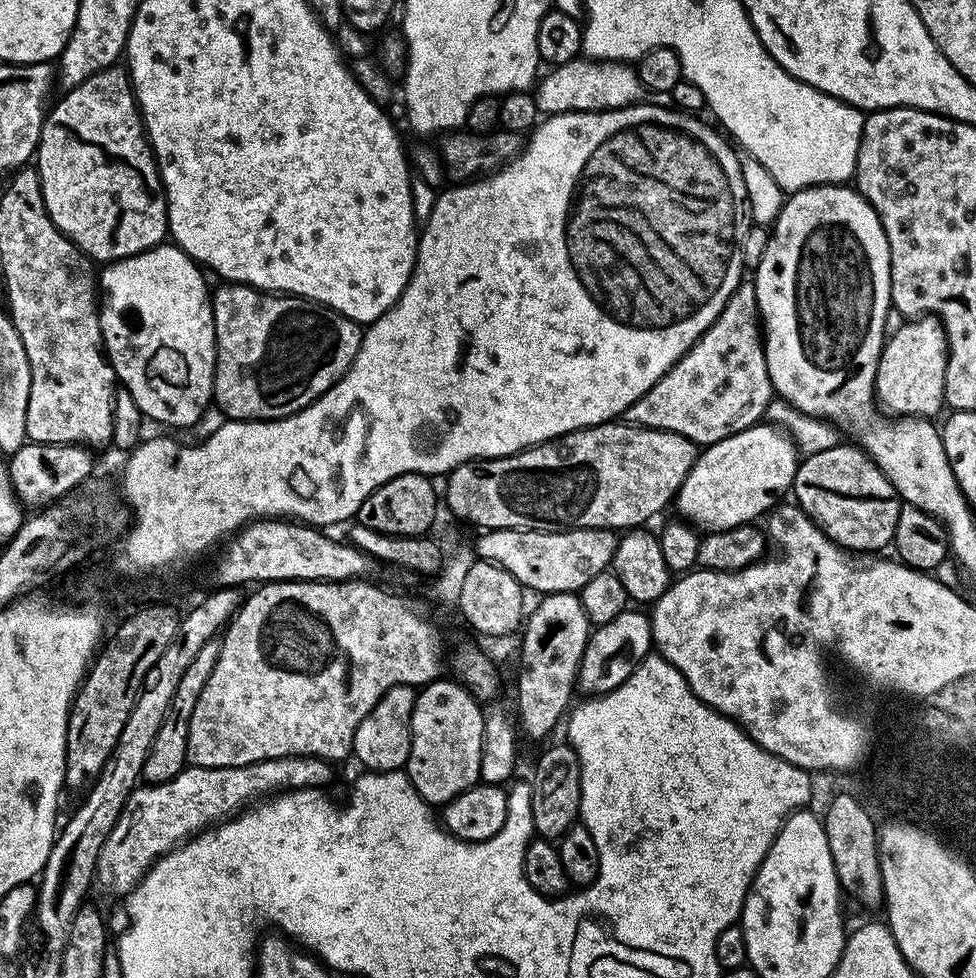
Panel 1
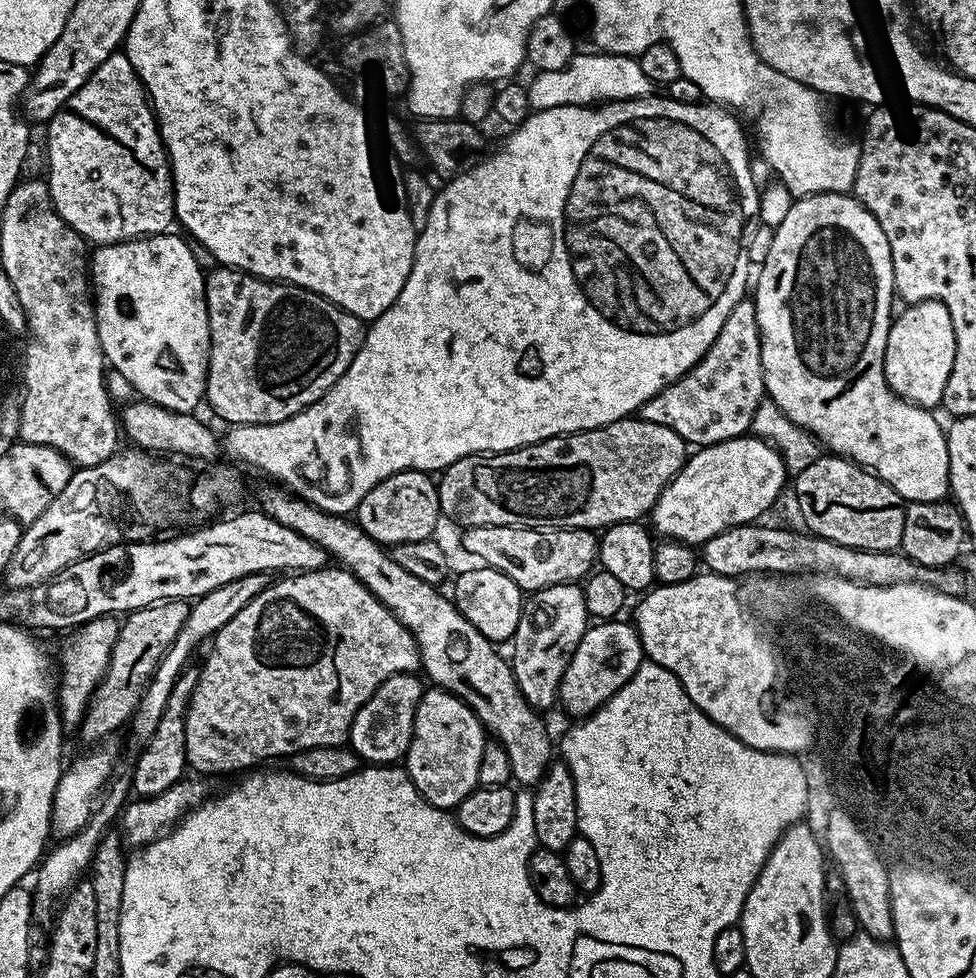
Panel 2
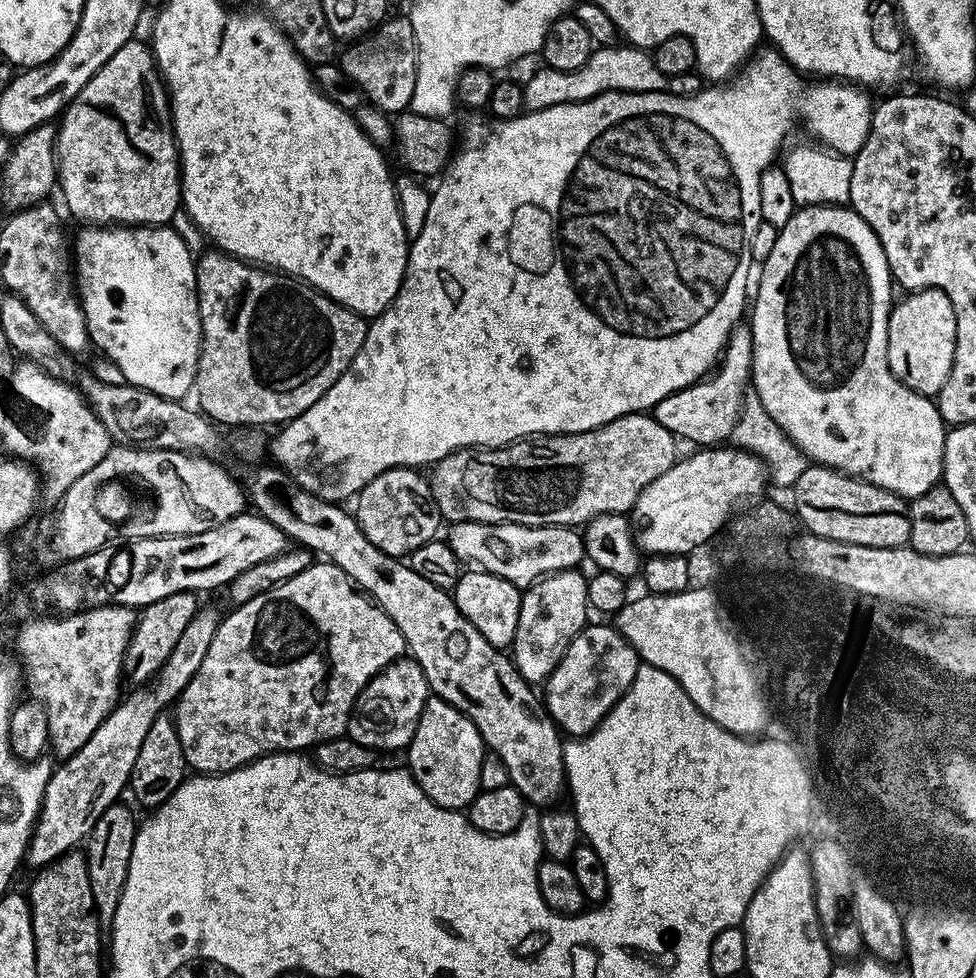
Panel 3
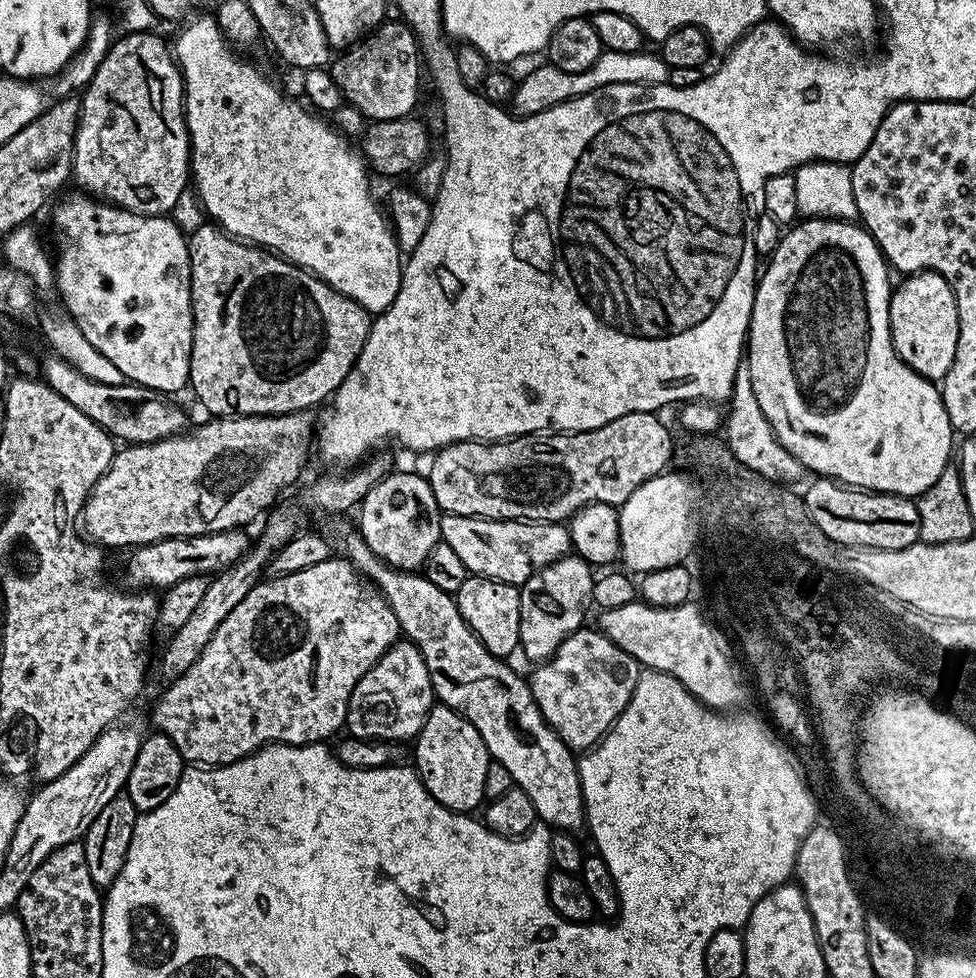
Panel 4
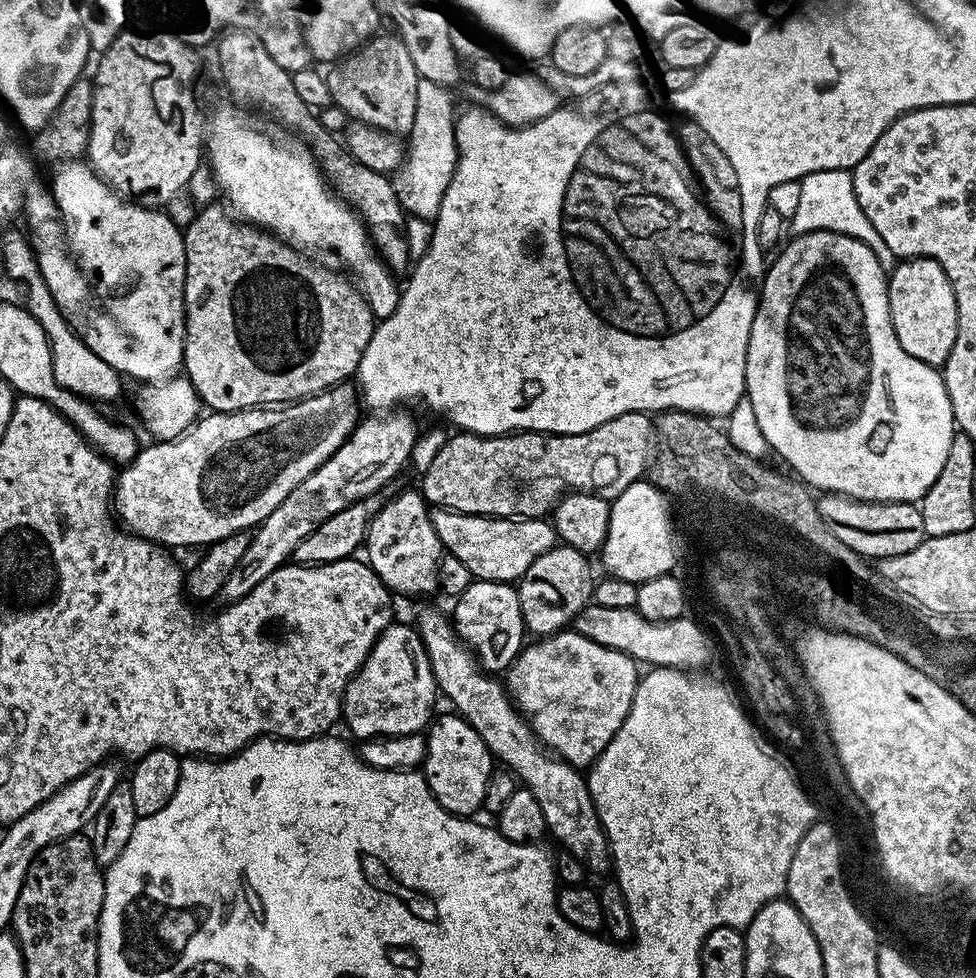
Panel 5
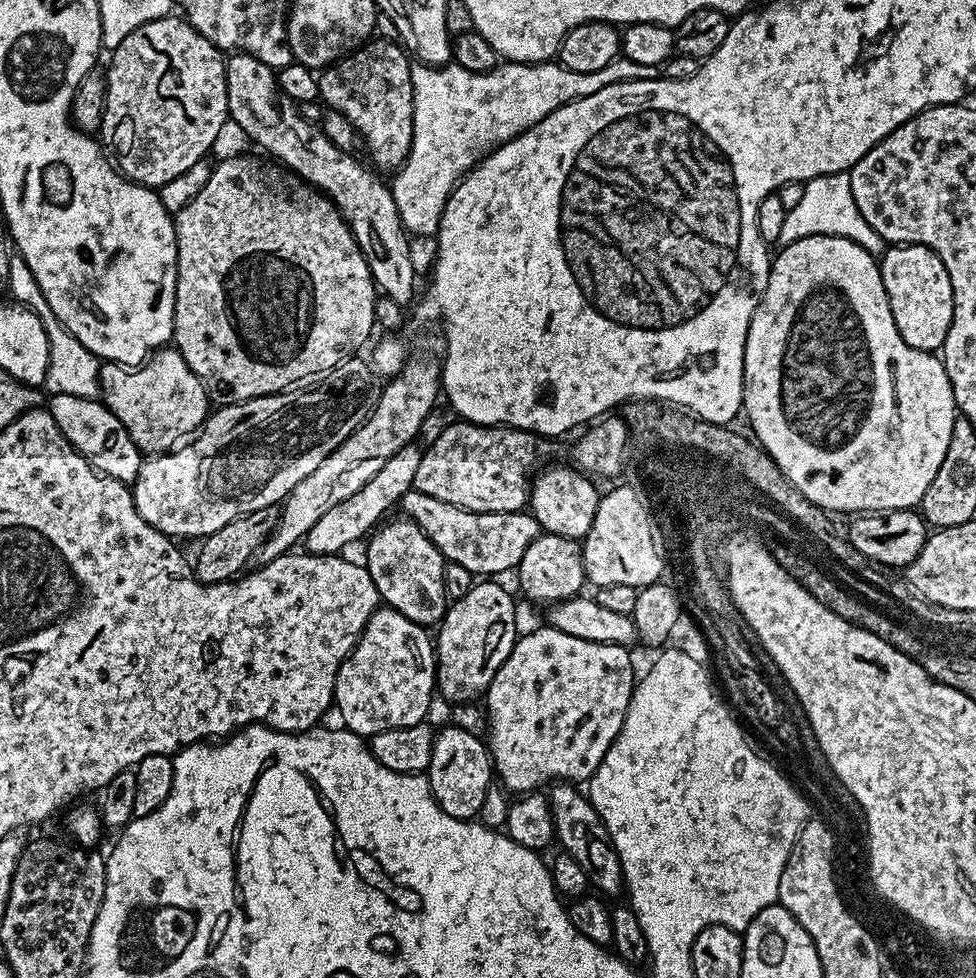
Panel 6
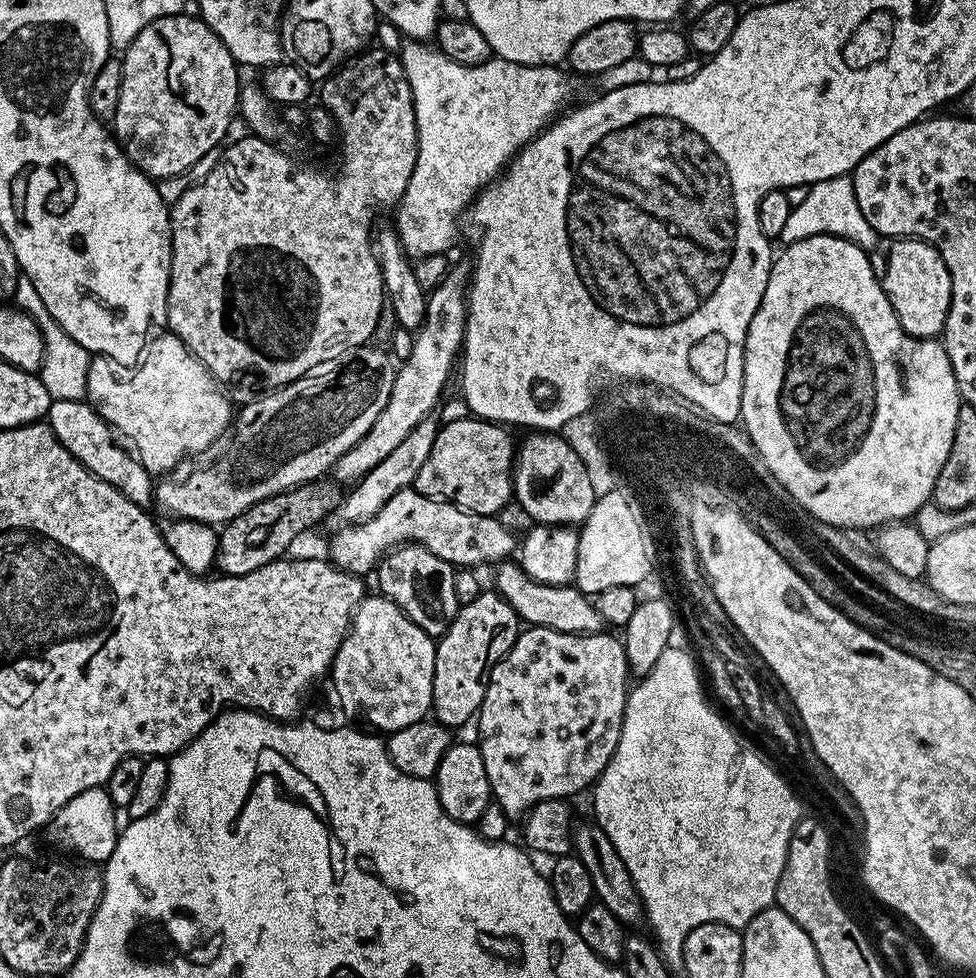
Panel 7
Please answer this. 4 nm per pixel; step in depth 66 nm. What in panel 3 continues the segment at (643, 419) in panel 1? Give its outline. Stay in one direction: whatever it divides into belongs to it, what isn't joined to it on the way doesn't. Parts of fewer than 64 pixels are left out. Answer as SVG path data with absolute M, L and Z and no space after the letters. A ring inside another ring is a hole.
M741 322L733 328L728 335L728 342L724 345L724 355L719 361L718 370L713 371L707 378L699 380L696 384L691 384L689 388L678 390L662 402L658 402L654 409L656 421L666 430L670 430L672 435L681 441L689 440L692 446L720 446L731 437L735 424L743 412L744 396L750 389L752 379L752 329L747 323Z

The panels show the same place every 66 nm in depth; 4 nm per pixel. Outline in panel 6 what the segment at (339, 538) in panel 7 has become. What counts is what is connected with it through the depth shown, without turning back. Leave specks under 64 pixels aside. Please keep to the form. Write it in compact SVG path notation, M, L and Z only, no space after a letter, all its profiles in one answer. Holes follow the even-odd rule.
M415 490L405 494L402 501L403 515L413 520L438 546L445 561L466 566L480 578L496 578L499 572L519 569L526 546L541 535L540 524L527 511L519 512L468 512L465 508L450 506Z

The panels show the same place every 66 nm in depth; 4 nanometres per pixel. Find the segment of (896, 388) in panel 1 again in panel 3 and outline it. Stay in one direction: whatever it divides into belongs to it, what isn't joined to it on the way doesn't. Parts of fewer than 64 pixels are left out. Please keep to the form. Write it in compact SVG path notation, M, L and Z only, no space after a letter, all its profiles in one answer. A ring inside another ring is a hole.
M917 288L909 291L905 300L897 299L888 314L888 365L894 375L906 387L923 396L932 398L946 386L946 378L950 378L950 370L956 353L956 315L950 298L937 288Z

